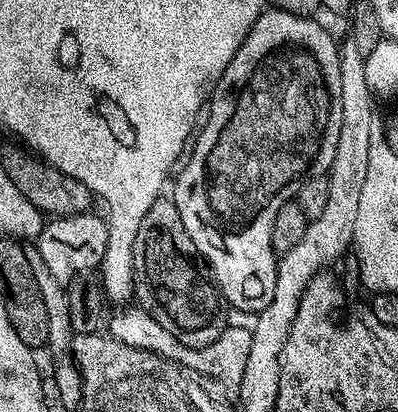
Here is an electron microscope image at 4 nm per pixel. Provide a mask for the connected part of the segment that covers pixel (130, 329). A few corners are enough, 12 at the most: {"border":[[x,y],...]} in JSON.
{"border":[[127,305],[109,337],[169,352],[237,388],[252,334],[227,326],[210,346],[187,353],[147,310]]}

